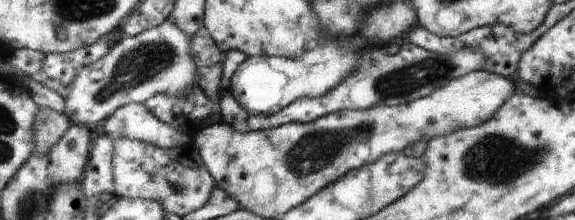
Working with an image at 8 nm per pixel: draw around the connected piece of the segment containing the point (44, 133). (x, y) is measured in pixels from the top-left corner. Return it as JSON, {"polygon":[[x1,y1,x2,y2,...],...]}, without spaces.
{"polygon":[[43,108,35,119,35,145,39,153,49,153,54,144,68,130,72,123,66,114]]}

